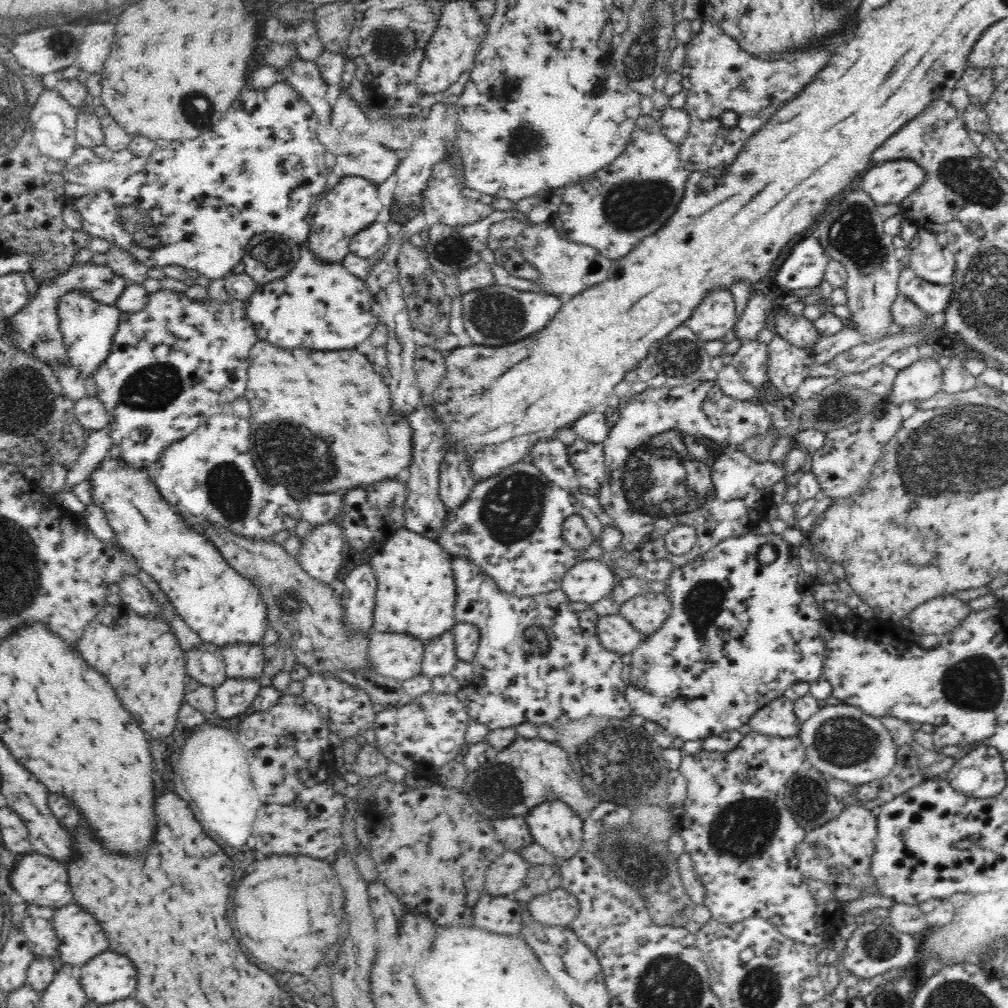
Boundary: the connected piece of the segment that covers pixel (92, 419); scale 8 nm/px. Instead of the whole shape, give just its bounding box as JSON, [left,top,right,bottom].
[73,390,109,432]

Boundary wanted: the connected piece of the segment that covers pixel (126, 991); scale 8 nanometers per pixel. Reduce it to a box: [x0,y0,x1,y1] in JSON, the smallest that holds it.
[80,952,136,1004]

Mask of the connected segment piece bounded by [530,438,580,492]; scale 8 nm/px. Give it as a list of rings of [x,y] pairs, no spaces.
[[[556,438],[540,440],[532,446],[532,464],[560,488],[576,491],[580,488],[574,467],[568,460],[567,446]]]

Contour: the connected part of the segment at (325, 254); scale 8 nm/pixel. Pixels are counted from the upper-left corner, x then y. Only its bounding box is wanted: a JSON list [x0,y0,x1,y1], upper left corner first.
[307,177,385,264]

